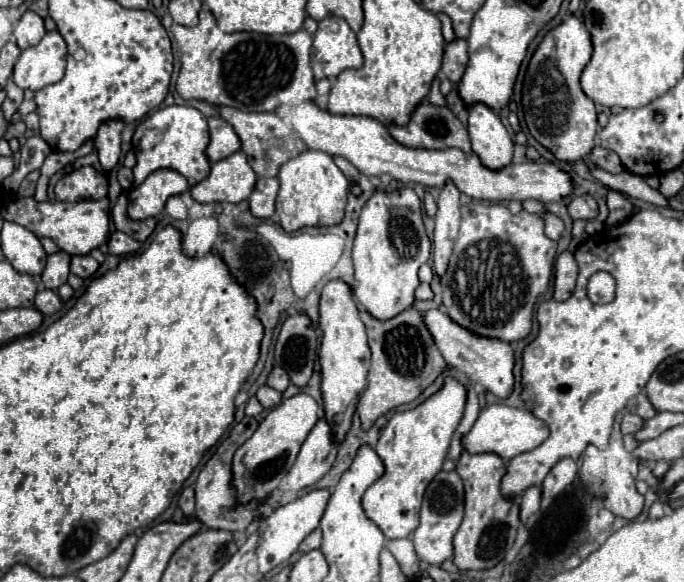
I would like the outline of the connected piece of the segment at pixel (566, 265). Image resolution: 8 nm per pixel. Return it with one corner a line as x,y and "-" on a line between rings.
562,252
558,254
554,262
554,300
566,300
574,286
576,286
576,276
578,276
578,264
572,256
572,252

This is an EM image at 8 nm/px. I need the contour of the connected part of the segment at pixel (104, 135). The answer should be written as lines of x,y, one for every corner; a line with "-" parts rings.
104,122
94,138
94,146
98,150
100,166
104,174
110,174
110,170
118,164
118,158
121,154
121,132
124,128
122,122

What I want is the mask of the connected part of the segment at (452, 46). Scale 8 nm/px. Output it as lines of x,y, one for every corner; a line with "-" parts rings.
454,38
452,42
446,42
446,46
444,46
442,74
452,84
456,84
464,74
464,68
466,68
466,62
468,62
468,52
466,50
468,50
468,42
460,40
460,38

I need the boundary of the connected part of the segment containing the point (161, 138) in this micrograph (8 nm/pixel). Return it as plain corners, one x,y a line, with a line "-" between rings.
166,106
150,114
146,120
142,120
134,132
132,146
138,158
138,164
134,166
134,182
142,184
154,170
170,168
180,172
190,186
196,186
204,178
208,178
210,172
210,160
206,156
210,132
206,124
206,116
192,108
192,106

